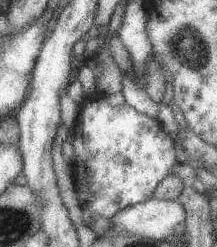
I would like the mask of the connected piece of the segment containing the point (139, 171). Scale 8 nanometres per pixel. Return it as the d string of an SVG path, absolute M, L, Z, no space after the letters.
M95 93L84 96L80 106L80 114L73 130L72 148L75 158L71 164L71 171L82 221L88 226L87 221L91 216L92 220L96 215L107 219L115 211L153 198L155 187L171 172L176 156L172 138L163 130L157 119L136 112L126 103L111 107L105 102L104 97Z

